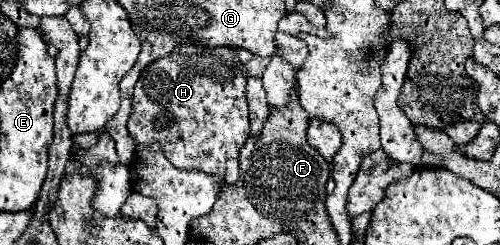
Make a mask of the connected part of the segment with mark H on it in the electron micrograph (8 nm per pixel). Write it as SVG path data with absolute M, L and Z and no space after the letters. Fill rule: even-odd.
M179 45L167 57L153 61L141 71L133 95L133 113L129 117L129 133L139 147L159 143L165 157L177 169L199 169L219 173L227 183L239 177L239 149L249 137L249 109L245 99L245 67L237 59L233 47L199 47Z

